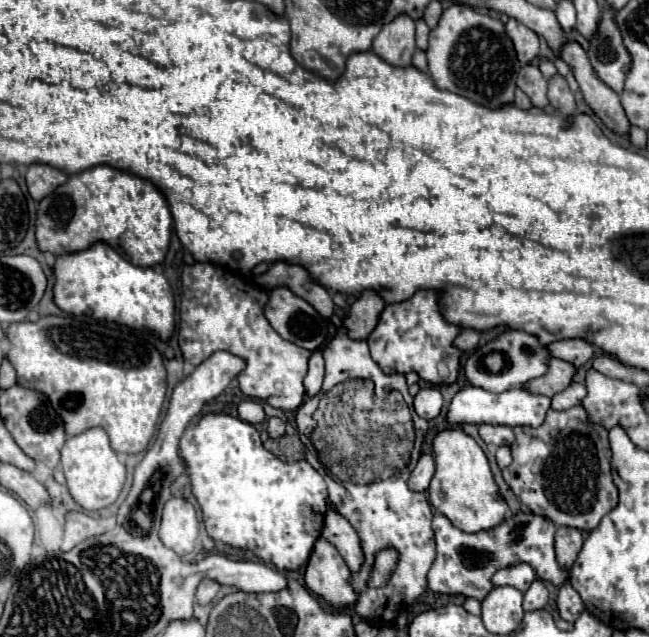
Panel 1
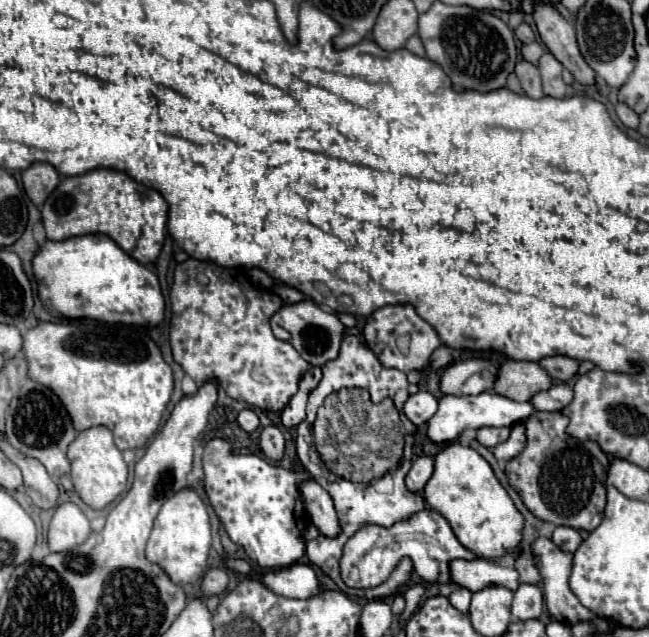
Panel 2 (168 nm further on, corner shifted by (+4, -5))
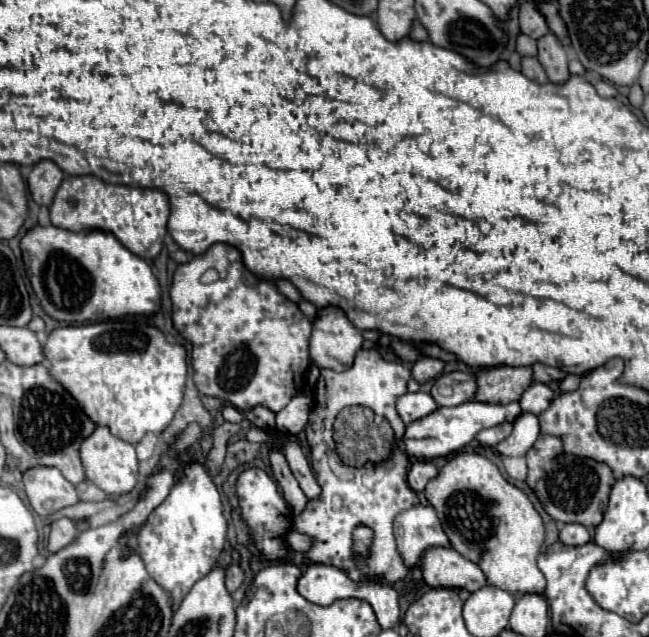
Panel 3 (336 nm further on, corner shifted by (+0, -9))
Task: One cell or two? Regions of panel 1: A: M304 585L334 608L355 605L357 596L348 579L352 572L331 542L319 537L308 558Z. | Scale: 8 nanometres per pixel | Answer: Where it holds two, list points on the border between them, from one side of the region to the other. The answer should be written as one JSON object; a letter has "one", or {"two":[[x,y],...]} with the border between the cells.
{"A":"one"}

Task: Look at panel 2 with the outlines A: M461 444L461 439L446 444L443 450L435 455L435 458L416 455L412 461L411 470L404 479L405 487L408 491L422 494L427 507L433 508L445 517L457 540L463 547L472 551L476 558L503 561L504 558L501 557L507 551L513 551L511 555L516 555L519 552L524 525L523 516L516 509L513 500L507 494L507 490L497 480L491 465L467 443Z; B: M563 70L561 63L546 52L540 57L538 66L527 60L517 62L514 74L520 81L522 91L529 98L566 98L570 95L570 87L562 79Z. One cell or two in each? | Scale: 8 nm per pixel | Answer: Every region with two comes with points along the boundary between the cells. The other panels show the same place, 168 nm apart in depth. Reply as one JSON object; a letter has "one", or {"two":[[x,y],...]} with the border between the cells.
{"A":{"two":[[434,458],[432,474],[426,481],[422,493]]},"B":{"two":[[538,66],[541,89],[544,95]]}}

